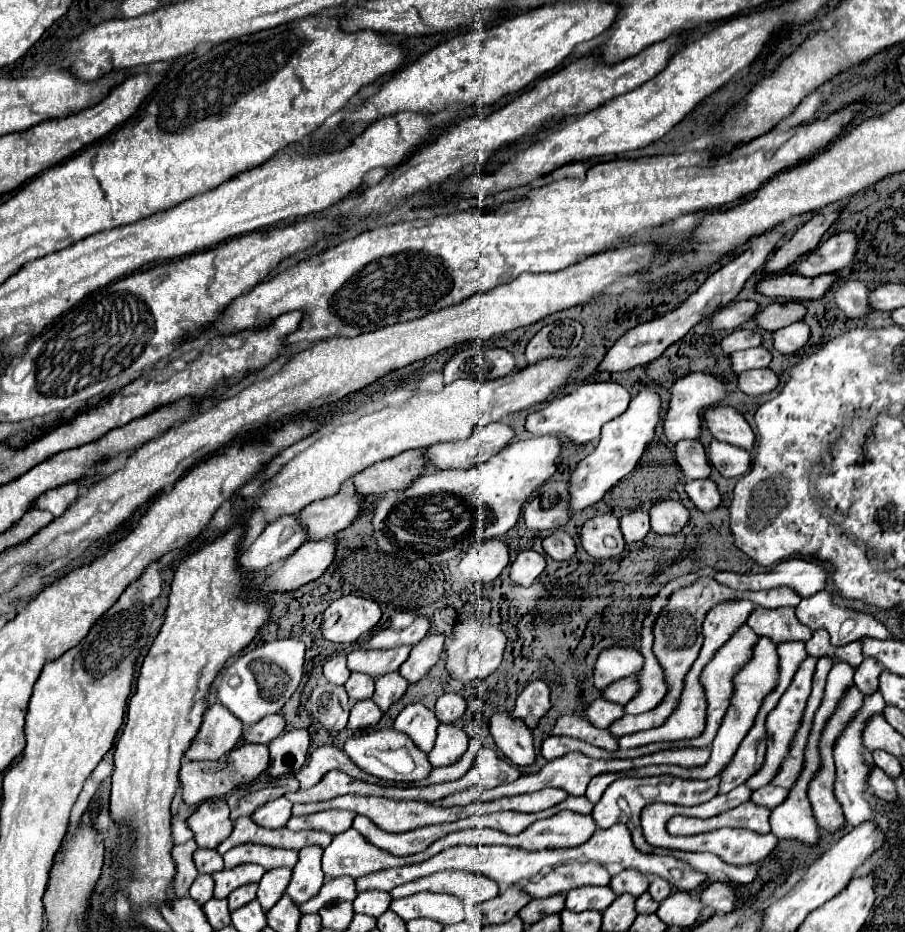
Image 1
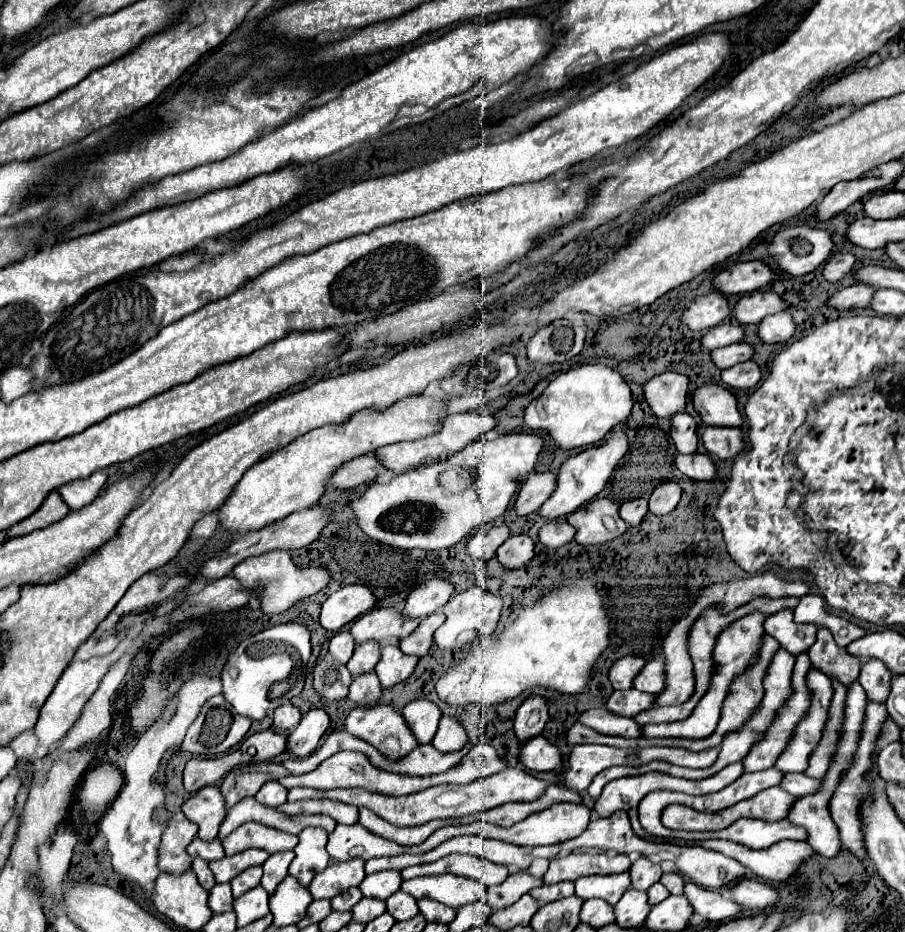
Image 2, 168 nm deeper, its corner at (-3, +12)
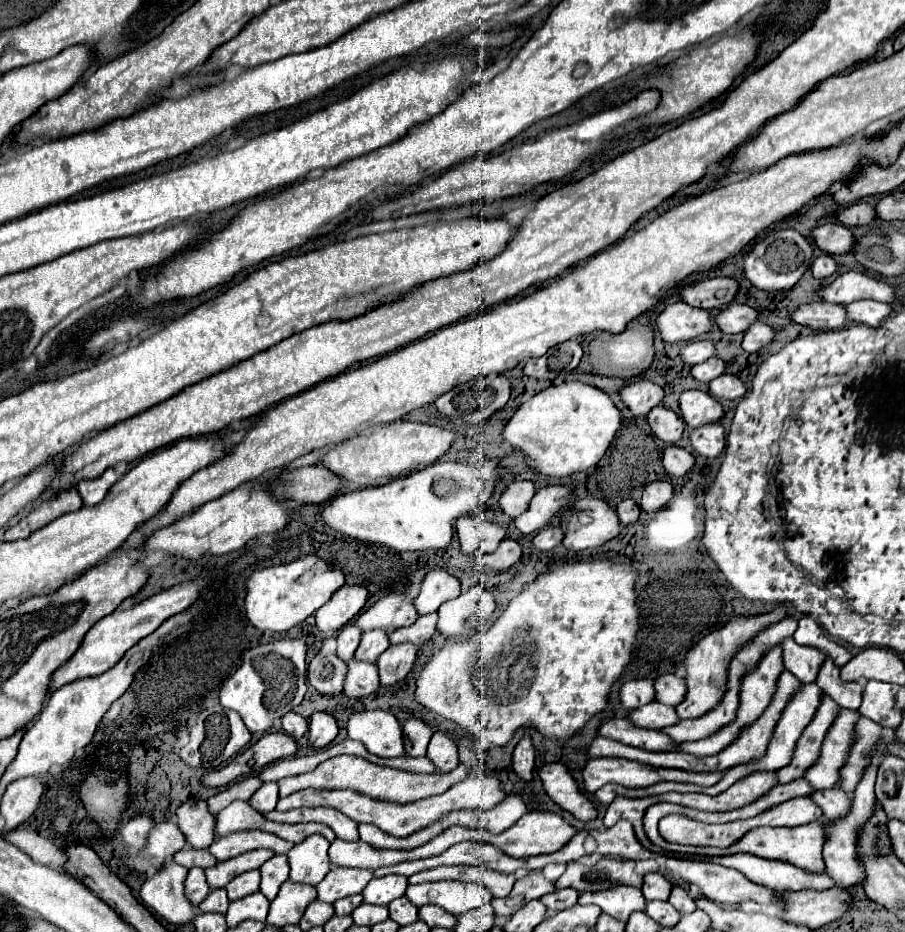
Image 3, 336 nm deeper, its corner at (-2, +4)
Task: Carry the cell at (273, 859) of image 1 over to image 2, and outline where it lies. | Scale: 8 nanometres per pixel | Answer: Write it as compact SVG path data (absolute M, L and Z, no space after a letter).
M244 823L222 839L226 855L234 855L244 849L264 849L268 853L288 851L294 849L296 843L298 843L296 835L288 835L284 831L266 827L262 823Z

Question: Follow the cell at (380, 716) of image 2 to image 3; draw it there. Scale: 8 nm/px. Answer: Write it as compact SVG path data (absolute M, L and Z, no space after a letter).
M359 711L349 717L347 737L361 741L377 757L403 757L403 731L389 711Z

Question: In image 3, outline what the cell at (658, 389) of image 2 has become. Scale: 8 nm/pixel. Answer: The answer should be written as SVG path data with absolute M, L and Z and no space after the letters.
M635 381L635 383L627 383L621 391L621 399L623 403L631 409L631 413L635 417L645 417L655 405L663 403L665 391L661 385L653 383L653 381Z

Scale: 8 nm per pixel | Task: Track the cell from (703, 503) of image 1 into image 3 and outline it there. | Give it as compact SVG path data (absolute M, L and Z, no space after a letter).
M667 447L663 453L663 467L671 477L685 477L687 473L691 473L695 465L695 457L685 451L683 447Z

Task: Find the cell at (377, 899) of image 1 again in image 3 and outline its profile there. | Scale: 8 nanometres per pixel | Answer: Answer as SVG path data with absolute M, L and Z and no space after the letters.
M385 875L381 879L371 879L363 889L363 901L375 905L389 905L393 899L405 895L407 877L403 875Z

